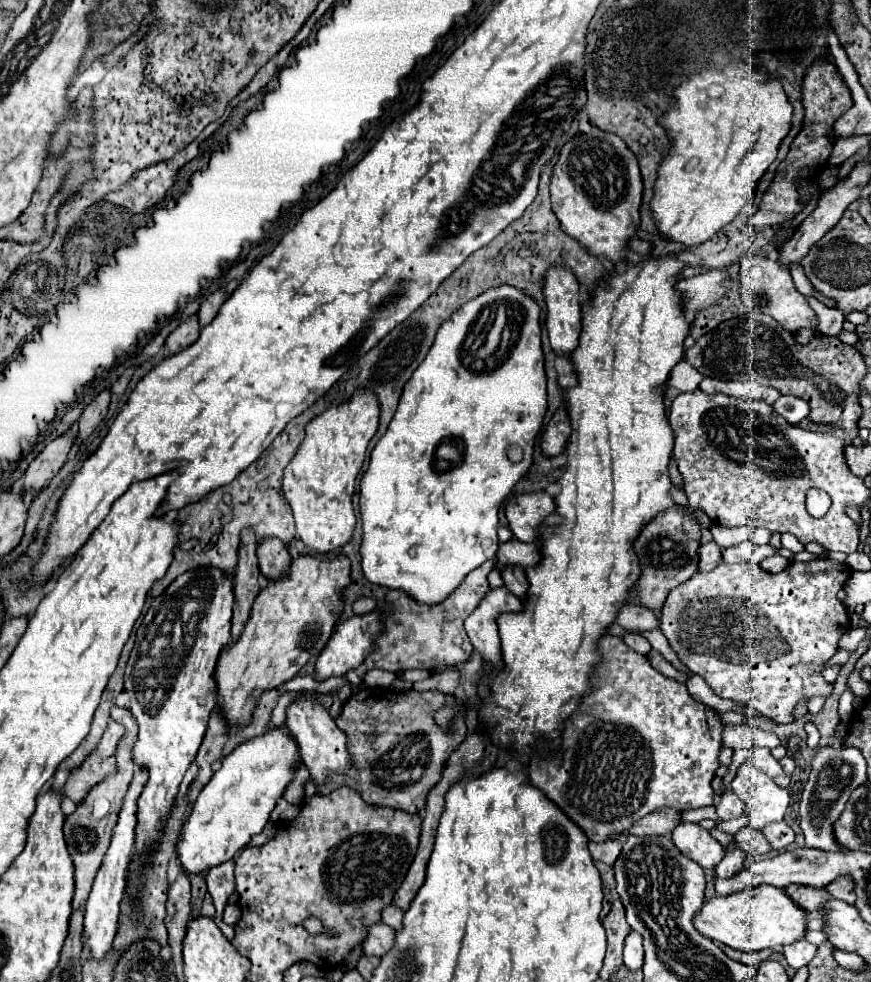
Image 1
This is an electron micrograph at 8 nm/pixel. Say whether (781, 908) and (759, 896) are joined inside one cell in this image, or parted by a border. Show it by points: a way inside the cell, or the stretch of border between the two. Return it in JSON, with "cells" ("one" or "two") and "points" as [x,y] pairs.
{"cells":"one","points":[[776,912]]}

